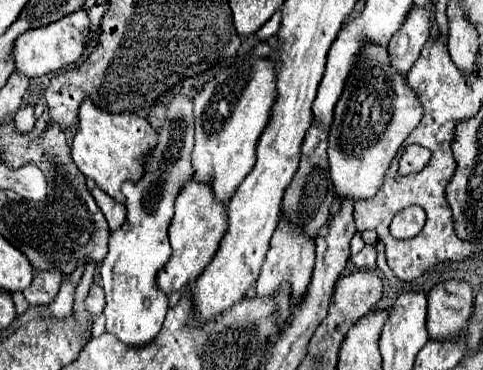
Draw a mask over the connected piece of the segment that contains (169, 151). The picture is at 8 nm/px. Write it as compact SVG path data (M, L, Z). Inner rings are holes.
M175 95L167 103L167 121L159 129L159 141L147 155L145 177L137 183L125 181L121 191L127 197L125 225L109 235L109 253L99 267L101 285L105 289L107 333L113 333L125 345L147 345L161 331L169 309L167 295L155 285L155 273L169 261L171 245L167 229L173 219L177 193L193 177L191 149L193 131L193 99Z

